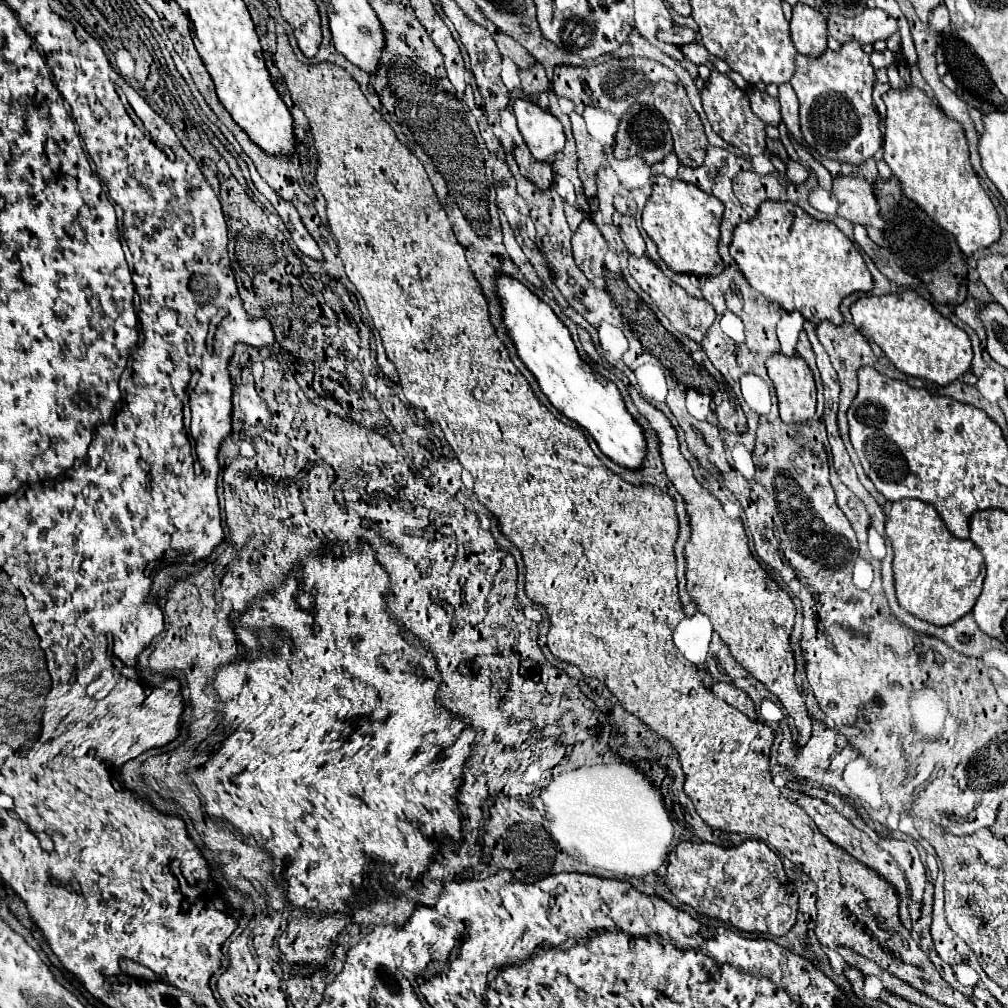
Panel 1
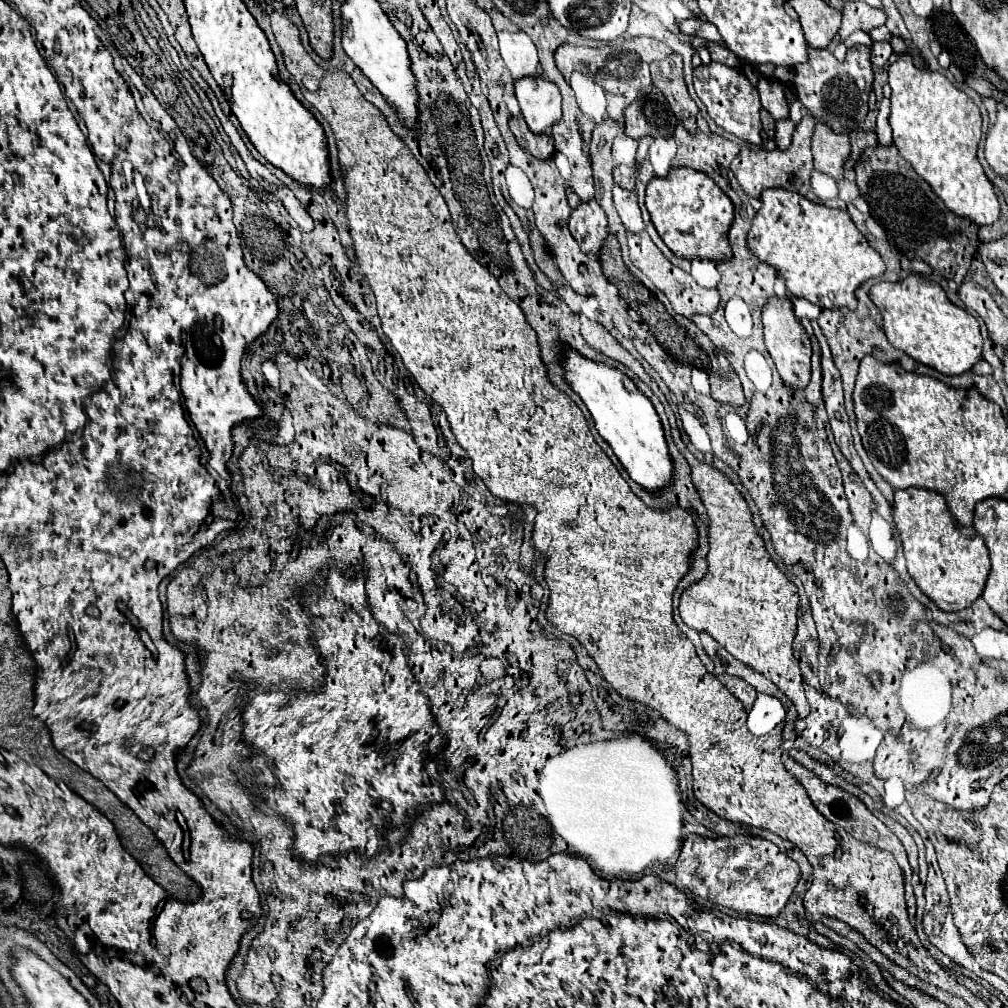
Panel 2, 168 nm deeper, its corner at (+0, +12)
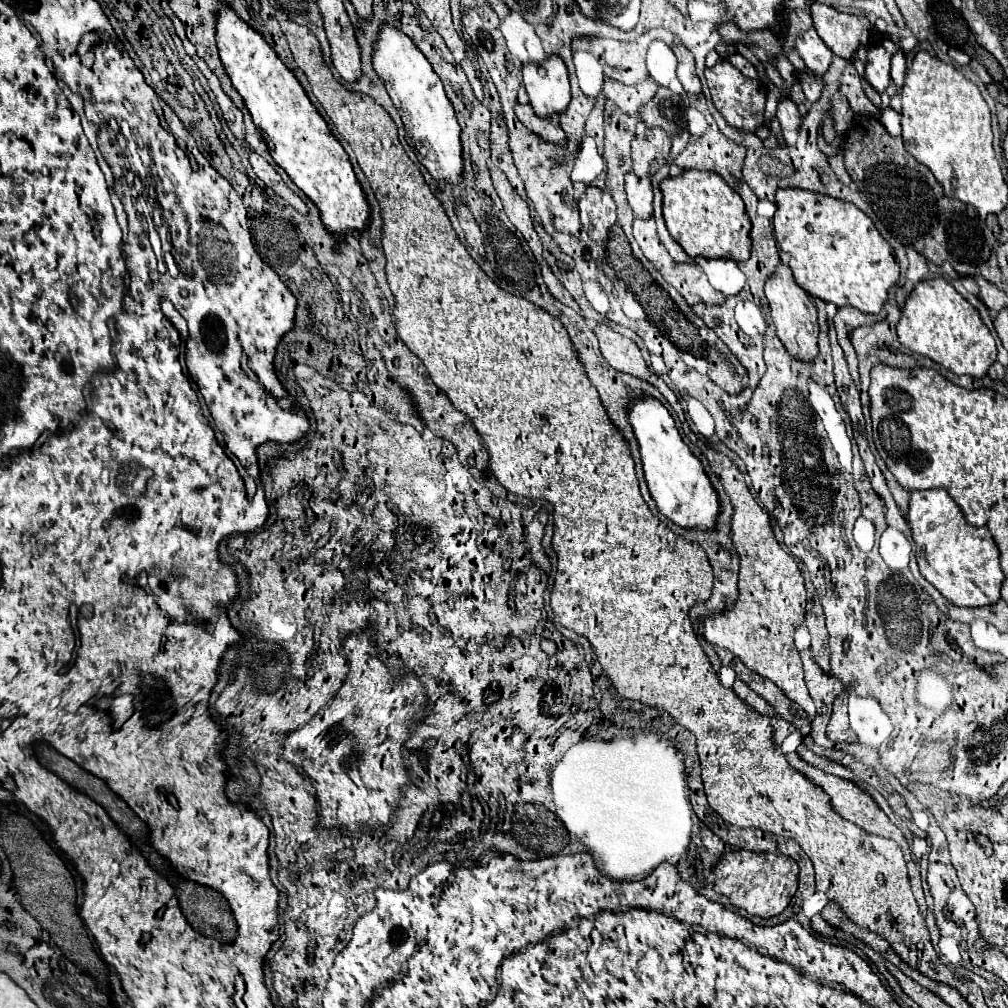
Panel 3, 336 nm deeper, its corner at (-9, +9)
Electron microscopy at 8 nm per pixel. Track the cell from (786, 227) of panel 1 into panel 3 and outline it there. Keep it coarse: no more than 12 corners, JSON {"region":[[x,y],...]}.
{"region":[[778,189],[796,283],[878,313],[900,269],[856,205]]}

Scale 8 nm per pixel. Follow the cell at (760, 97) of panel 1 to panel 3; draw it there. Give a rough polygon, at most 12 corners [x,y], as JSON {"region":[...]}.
{"region":[[778,101],[776,117],[782,129],[798,129],[802,123],[796,103]]}

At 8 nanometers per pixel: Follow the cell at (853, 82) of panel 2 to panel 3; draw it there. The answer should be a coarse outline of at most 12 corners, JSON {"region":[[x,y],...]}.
{"region":[[868,49],[866,81],[882,93],[890,85],[892,55]]}

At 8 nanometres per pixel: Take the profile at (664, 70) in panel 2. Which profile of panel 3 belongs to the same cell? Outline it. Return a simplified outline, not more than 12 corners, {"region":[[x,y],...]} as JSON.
{"region":[[672,43],[678,57],[678,79],[684,91],[702,91],[692,53],[680,43]]}

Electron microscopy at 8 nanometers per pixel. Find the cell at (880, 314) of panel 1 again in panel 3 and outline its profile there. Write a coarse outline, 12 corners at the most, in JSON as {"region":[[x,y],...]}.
{"region":[[946,279],[906,299],[898,339],[980,379],[996,341]]}

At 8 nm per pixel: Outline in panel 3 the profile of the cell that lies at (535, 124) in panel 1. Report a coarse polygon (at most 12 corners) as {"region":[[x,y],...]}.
{"region":[[564,61],[524,63],[522,83],[540,117],[568,107]]}

